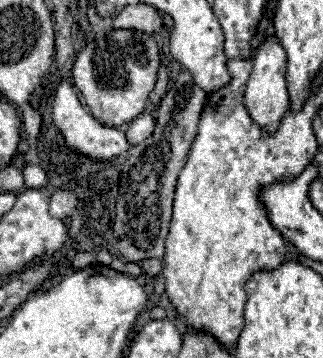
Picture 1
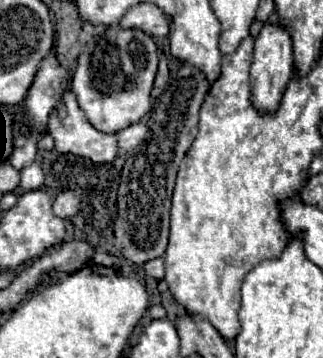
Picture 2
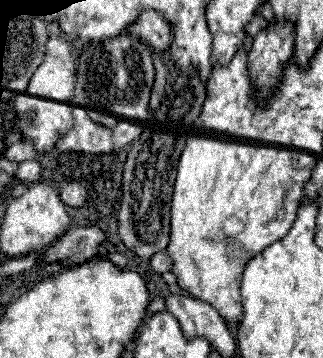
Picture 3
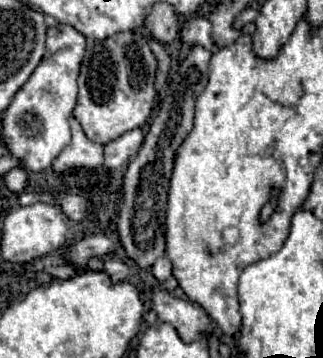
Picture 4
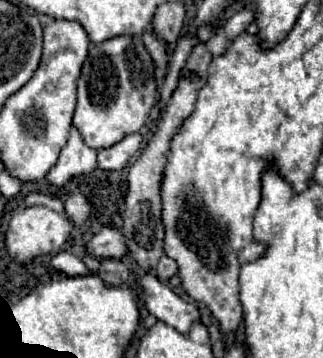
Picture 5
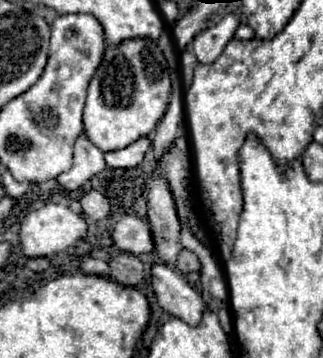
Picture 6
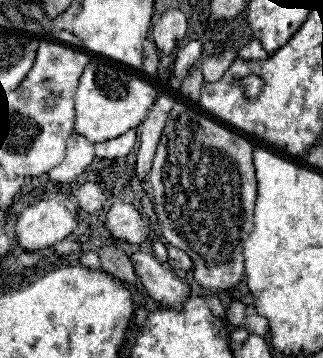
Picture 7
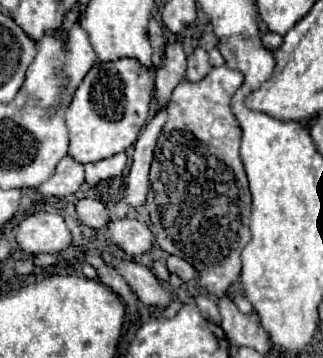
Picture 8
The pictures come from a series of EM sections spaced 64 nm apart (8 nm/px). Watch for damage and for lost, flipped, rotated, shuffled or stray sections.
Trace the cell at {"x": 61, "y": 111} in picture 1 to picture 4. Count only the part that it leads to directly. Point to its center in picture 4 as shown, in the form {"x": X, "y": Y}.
{"x": 80, "y": 153}

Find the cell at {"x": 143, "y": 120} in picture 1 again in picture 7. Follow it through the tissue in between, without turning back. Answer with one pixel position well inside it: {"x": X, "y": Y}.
{"x": 114, "y": 149}

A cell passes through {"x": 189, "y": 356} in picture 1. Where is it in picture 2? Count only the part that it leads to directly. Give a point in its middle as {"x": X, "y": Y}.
{"x": 198, "y": 336}

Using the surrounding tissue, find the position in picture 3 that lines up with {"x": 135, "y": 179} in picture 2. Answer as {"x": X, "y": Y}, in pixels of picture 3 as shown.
{"x": 139, "y": 165}

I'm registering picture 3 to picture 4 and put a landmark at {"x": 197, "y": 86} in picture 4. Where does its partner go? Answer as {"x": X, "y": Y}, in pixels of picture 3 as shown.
{"x": 191, "y": 106}

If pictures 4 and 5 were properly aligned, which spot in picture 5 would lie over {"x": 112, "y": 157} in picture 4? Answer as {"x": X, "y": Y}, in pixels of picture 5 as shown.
{"x": 112, "y": 157}

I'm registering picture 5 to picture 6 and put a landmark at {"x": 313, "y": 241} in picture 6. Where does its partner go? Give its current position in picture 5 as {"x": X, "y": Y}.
{"x": 320, "y": 239}

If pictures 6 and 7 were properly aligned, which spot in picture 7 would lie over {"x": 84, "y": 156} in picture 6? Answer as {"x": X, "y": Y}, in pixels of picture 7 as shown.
{"x": 78, "y": 143}

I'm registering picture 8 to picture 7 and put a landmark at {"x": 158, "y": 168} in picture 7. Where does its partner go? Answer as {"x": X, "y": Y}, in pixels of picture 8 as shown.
{"x": 153, "y": 182}

